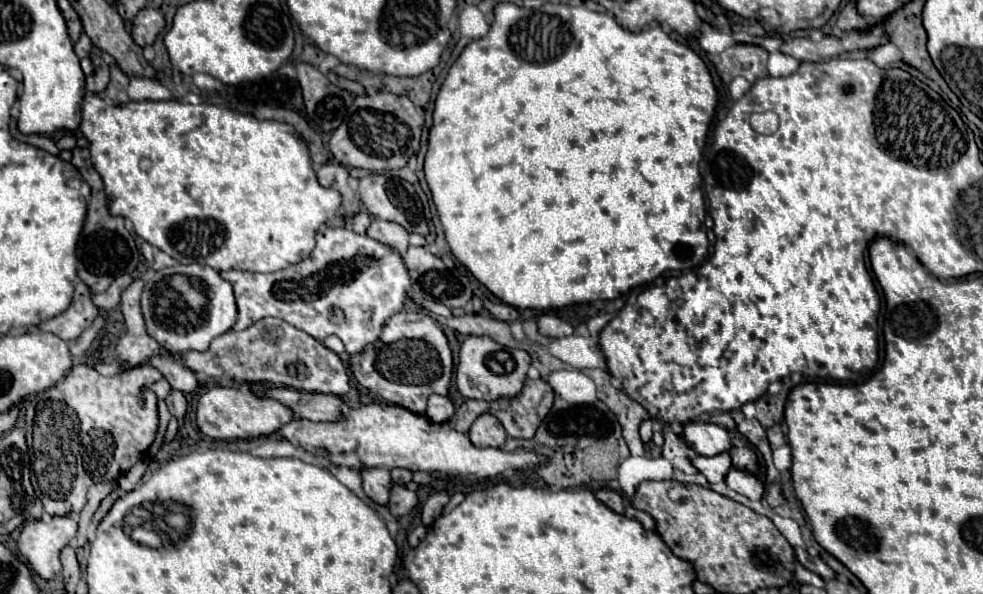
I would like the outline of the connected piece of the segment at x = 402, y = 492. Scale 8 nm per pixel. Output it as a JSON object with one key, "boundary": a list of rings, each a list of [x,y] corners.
{"boundary":[[[392,483],[390,487],[390,499],[388,499],[388,509],[392,515],[400,517],[400,515],[406,515],[414,509],[416,505],[416,493],[410,491],[408,487],[404,485],[398,485],[398,483]]]}

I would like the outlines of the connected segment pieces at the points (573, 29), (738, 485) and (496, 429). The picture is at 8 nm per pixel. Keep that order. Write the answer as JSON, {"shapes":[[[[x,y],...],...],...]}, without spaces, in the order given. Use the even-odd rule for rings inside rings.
{"shapes":[[[[498,3],[488,35],[466,45],[450,67],[434,107],[434,127],[430,129],[424,173],[450,251],[500,301],[522,309],[566,307],[598,299],[612,301],[634,287],[654,281],[664,271],[696,269],[708,255],[704,225],[706,205],[700,189],[702,179],[698,165],[716,103],[718,93],[706,63],[690,47],[670,39],[660,27],[648,27],[634,33],[622,29],[610,13],[596,13],[586,7],[544,3],[540,9],[524,9],[514,3]]],[[[732,467],[730,473],[726,475],[726,485],[730,485],[730,489],[734,489],[754,501],[762,499],[762,495],[764,495],[764,485],[760,483],[760,479],[752,473],[740,471],[736,467]]],[[[482,413],[472,423],[468,437],[476,447],[502,447],[504,441],[508,439],[508,433],[494,415]]]]}

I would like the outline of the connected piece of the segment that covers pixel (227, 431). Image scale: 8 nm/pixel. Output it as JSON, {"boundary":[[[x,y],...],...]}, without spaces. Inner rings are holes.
{"boundary":[[[214,387],[200,397],[196,409],[198,429],[210,439],[256,439],[280,431],[280,427],[290,423],[292,419],[294,413],[290,407],[272,397],[258,395],[252,389],[240,391],[232,387]]]}

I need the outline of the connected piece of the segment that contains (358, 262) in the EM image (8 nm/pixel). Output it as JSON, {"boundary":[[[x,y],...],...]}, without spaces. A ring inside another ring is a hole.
{"boundary":[[[320,227],[312,255],[284,271],[244,273],[230,269],[220,275],[232,283],[238,303],[238,321],[232,329],[242,331],[264,317],[276,317],[318,341],[328,335],[340,337],[350,355],[360,353],[382,335],[386,321],[404,309],[412,285],[398,251],[346,227]]]}

